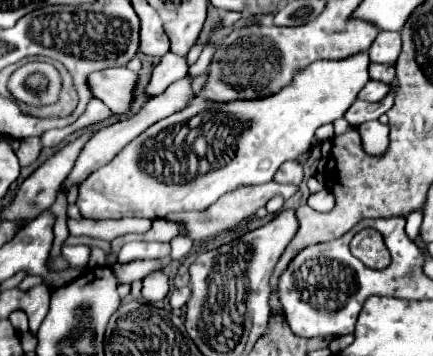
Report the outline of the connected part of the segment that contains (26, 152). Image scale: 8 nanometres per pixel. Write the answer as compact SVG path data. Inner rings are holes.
M27 138L27 140L21 142L17 158L19 158L21 166L29 166L37 160L39 152L41 152L41 140L39 138Z

